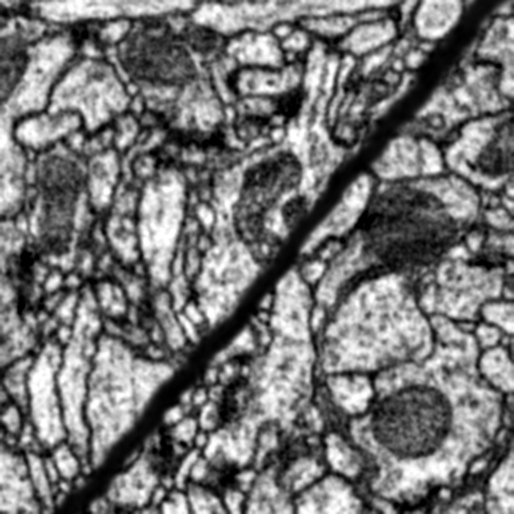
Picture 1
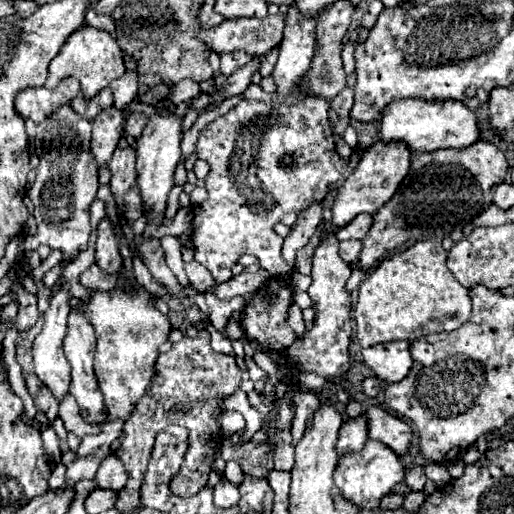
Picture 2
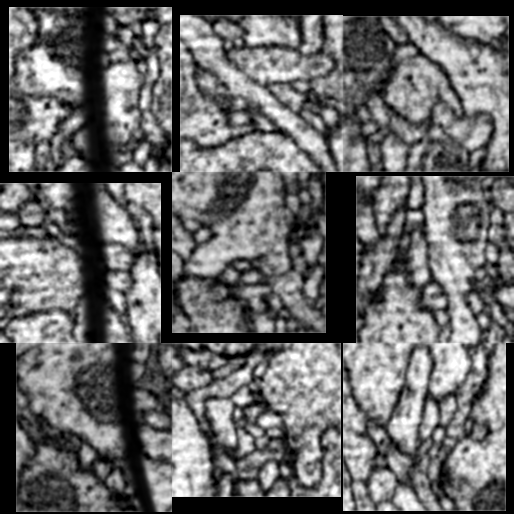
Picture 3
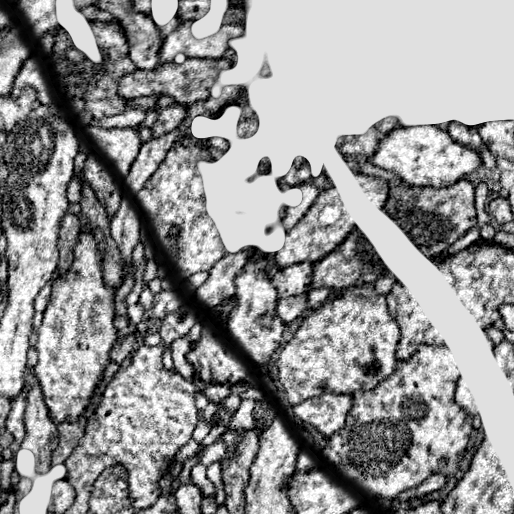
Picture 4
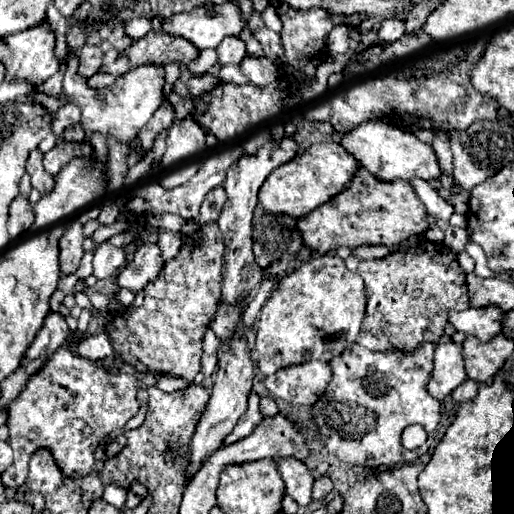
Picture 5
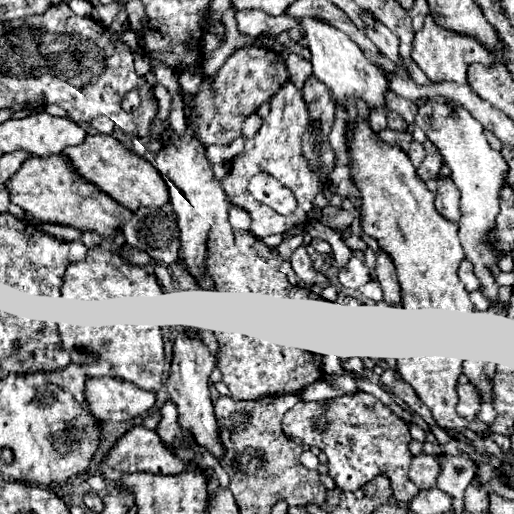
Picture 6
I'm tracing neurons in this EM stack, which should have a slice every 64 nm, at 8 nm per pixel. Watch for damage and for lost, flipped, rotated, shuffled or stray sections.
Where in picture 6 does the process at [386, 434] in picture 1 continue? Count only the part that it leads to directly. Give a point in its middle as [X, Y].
[51, 437]

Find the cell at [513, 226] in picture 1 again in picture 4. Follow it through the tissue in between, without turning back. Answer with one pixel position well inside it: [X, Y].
[501, 210]

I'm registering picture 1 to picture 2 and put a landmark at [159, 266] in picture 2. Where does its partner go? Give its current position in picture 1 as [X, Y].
[162, 310]

